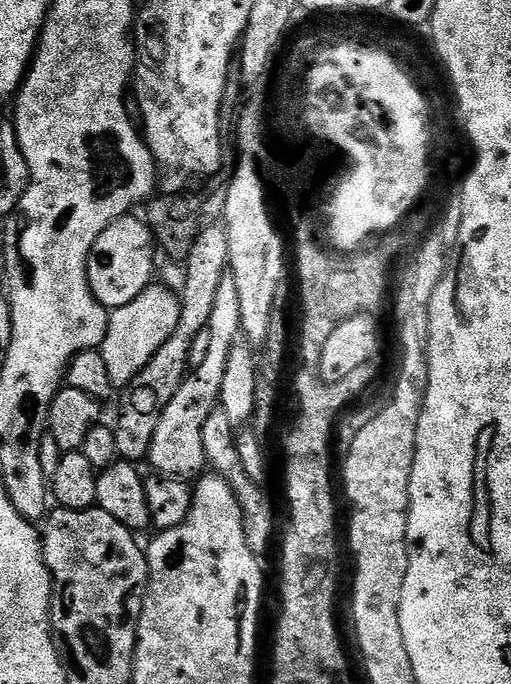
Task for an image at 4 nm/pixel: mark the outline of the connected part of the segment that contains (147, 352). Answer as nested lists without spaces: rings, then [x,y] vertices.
[[[159,282],[149,284],[146,291],[138,294],[138,298],[134,298],[134,302],[121,308],[111,309],[102,351],[106,370],[110,370],[113,385],[127,386],[135,379],[136,375],[154,358],[159,348],[176,334],[179,316],[179,295],[175,291],[163,288]]]

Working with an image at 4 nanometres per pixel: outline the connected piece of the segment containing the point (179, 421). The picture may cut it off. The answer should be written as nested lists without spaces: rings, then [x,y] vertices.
[[[225,274],[219,283],[218,294],[215,295],[213,310],[210,313],[207,327],[210,347],[207,349],[206,358],[203,359],[202,366],[193,368],[187,373],[180,388],[162,410],[157,428],[153,432],[146,460],[160,471],[157,473],[161,477],[189,478],[188,476],[195,477],[205,471],[202,426],[206,426],[206,418],[220,403],[222,377],[226,374],[226,358],[230,356],[230,350],[238,343],[238,337],[241,335],[241,316],[238,286],[234,286],[234,278],[230,274]]]

